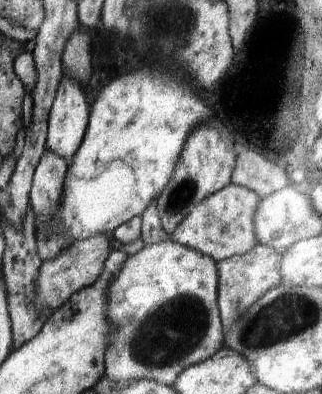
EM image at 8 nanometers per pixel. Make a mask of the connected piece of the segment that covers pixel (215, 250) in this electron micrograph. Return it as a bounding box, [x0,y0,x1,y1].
[170,185,261,263]

